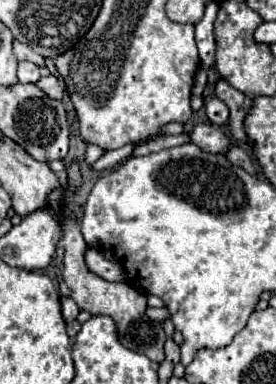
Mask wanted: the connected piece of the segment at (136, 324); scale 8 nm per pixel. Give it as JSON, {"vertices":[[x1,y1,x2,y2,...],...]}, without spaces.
{"vertices":[[66,217,62,221,62,239,58,243,56,255,60,257,60,269,58,269,58,285,60,285,60,295,62,297,72,297,76,301,76,305,92,315,108,315,114,319,118,333,120,333,120,341,138,353,144,353,148,359,160,363,164,361,164,341,166,335,162,331,162,327,158,325,158,321,152,321,146,317,146,293,128,285,126,281,120,283,110,283,100,279,98,275,90,273,86,269,84,263,84,253,86,253,86,241,80,233,78,223,74,221,74,217]]}

